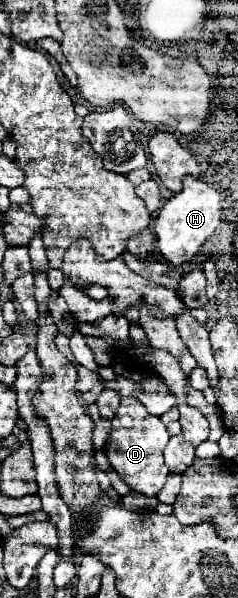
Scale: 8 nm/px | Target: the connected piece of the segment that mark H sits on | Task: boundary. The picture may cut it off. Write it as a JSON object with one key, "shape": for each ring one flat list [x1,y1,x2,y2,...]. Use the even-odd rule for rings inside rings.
{"shape":[[184,176,182,192,174,194,156,216,154,232,156,232,158,250,168,262,172,262,174,266,180,266,192,260,200,252,202,244,216,232,220,222,222,222,220,192,212,184,200,178]]}

